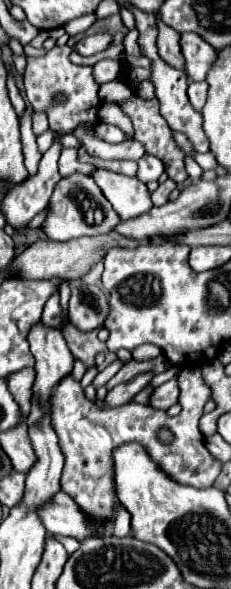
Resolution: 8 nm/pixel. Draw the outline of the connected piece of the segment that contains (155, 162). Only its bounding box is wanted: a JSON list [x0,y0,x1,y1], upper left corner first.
[136,154,164,182]

